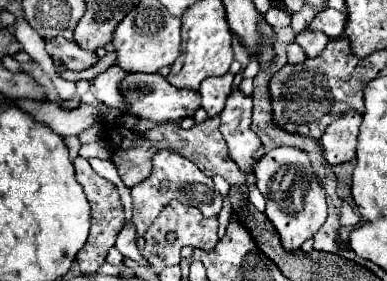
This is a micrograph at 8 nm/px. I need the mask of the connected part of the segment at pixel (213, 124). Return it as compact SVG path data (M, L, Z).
M207 118L203 120L201 124L189 128L189 130L183 130L179 128L177 124L157 124L153 126L151 130L145 130L145 132L139 132L139 140L127 148L127 150L117 150L113 154L113 162L123 178L123 182L131 188L135 184L139 184L141 180L145 180L145 176L149 176L151 172L151 156L159 150L159 148L171 148L175 152L179 152L181 156L187 156L191 162L197 164L197 168L205 174L205 176L223 176L231 188L235 186L249 186L249 184L255 184L255 176L251 170L241 170L229 156L229 150L227 150L227 144L223 140L223 134L219 132L219 118Z

